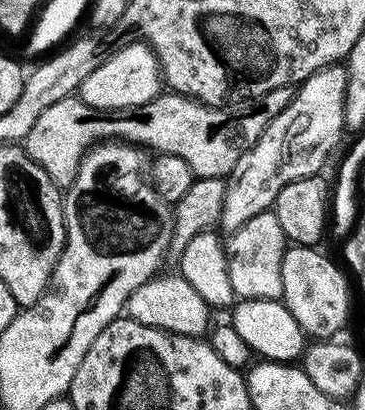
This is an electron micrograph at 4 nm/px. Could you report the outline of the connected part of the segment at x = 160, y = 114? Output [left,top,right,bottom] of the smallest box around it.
[23,86,293,190]

